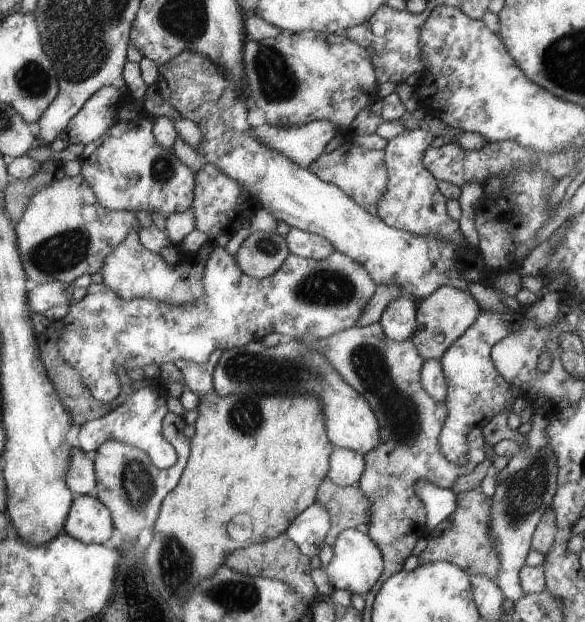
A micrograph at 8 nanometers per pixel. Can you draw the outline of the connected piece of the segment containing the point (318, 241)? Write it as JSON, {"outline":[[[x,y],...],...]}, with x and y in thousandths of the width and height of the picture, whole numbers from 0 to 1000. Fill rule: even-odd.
{"outline":[[[497,367],[489,376],[489,386],[492,387],[494,404],[501,410],[526,418],[552,420],[574,404],[571,392],[557,381],[547,379],[544,375],[520,373],[516,368]]]}

